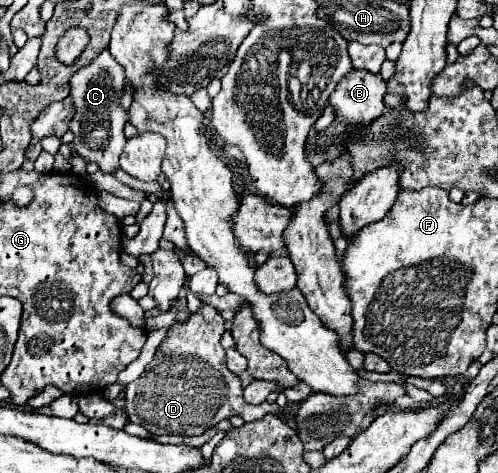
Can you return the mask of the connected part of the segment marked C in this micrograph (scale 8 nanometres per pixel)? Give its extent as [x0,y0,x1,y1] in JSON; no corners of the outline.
[69,50,129,174]

